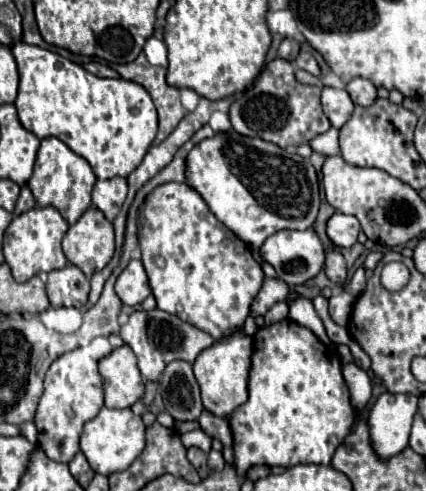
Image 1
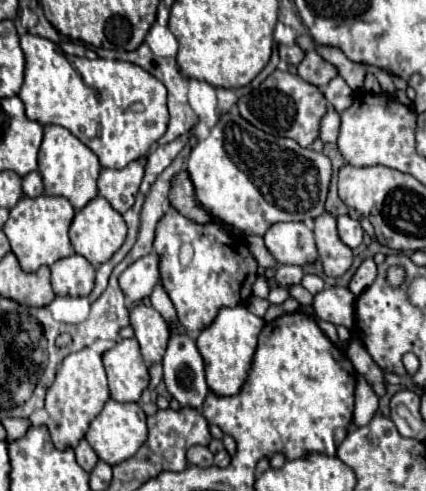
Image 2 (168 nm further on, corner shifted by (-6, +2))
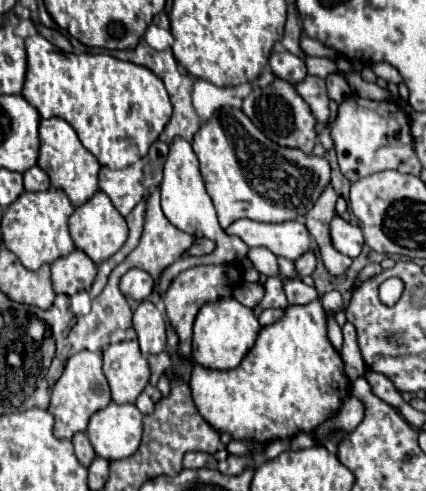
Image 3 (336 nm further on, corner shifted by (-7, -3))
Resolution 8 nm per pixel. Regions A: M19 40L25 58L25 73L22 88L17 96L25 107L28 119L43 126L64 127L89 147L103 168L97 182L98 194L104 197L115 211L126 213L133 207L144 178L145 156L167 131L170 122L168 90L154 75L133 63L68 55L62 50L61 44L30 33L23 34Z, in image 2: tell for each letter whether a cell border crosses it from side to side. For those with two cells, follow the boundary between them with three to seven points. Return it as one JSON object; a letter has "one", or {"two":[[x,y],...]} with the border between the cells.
{"A":{"two":[[144,157],[132,160],[121,168],[103,168]]}}

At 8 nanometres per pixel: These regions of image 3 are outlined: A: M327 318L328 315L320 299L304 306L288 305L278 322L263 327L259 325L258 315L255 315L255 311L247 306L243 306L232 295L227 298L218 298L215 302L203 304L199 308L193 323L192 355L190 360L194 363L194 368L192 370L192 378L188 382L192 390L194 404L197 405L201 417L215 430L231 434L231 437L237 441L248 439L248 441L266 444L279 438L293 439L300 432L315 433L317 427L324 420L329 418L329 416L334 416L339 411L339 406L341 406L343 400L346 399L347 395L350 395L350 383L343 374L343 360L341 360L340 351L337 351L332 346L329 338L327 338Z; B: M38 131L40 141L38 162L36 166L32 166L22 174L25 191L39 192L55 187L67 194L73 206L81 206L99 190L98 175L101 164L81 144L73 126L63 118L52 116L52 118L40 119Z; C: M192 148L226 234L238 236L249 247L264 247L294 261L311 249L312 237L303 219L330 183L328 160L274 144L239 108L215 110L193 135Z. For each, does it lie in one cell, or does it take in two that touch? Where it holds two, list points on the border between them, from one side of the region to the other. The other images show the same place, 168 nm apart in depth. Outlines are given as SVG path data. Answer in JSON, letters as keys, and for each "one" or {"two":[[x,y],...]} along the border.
{"A":{"two":[[261,327],[254,344],[235,367],[219,370],[194,364]]},"B":{"two":[[37,165],[46,173],[52,186]]},"C":{"two":[[302,220],[289,219],[280,222],[261,222],[242,217],[235,219],[224,229]]}}

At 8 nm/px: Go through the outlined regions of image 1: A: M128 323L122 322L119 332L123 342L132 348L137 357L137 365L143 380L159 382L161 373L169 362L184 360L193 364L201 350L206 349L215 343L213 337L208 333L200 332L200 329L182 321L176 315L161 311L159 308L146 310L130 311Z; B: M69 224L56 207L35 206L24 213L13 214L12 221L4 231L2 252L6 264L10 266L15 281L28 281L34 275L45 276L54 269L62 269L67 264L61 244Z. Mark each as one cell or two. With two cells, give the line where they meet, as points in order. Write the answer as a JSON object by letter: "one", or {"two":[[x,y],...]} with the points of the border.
{"A":"one","B":"one"}

